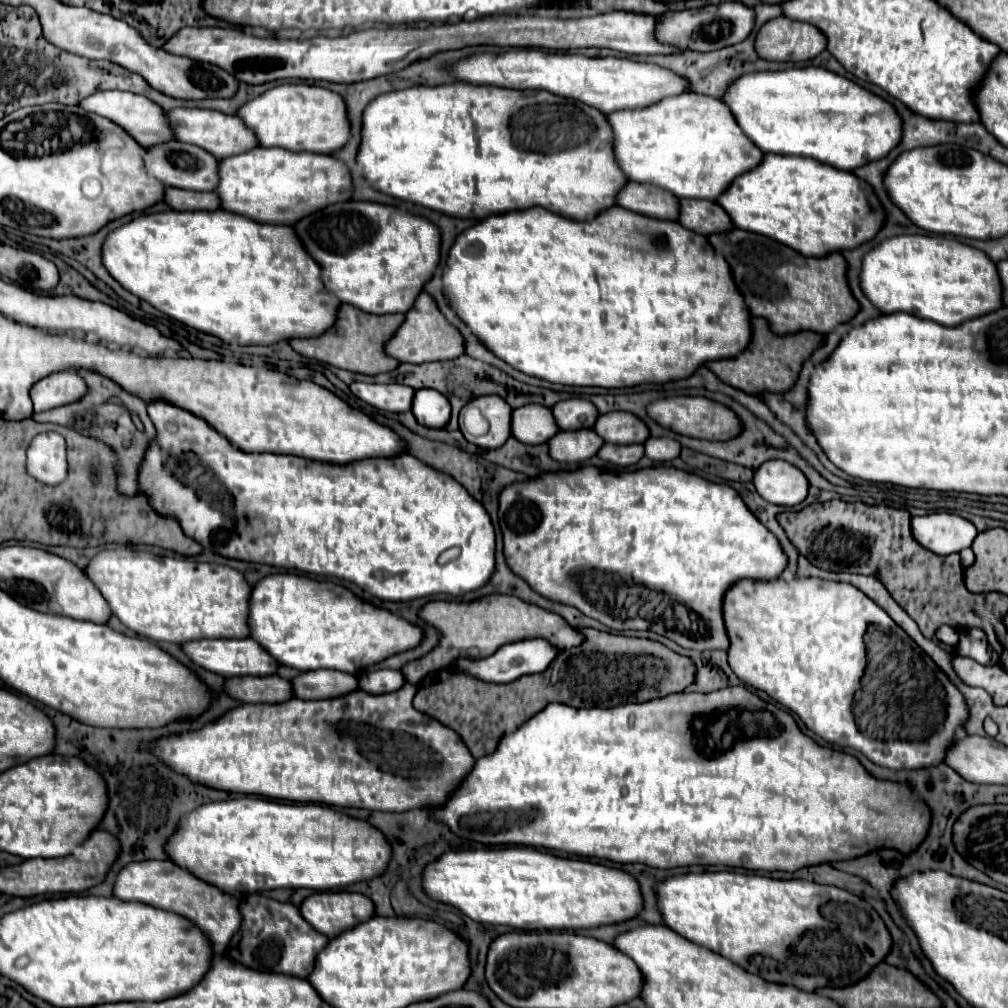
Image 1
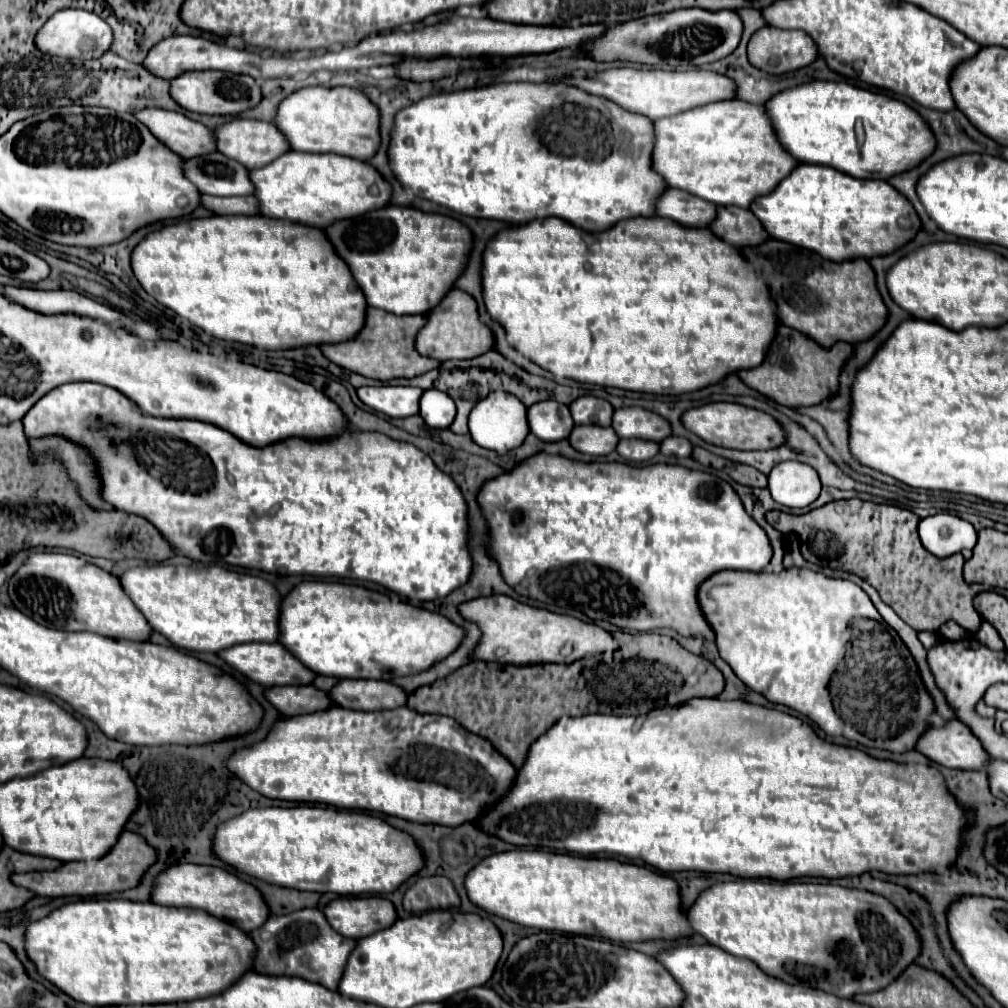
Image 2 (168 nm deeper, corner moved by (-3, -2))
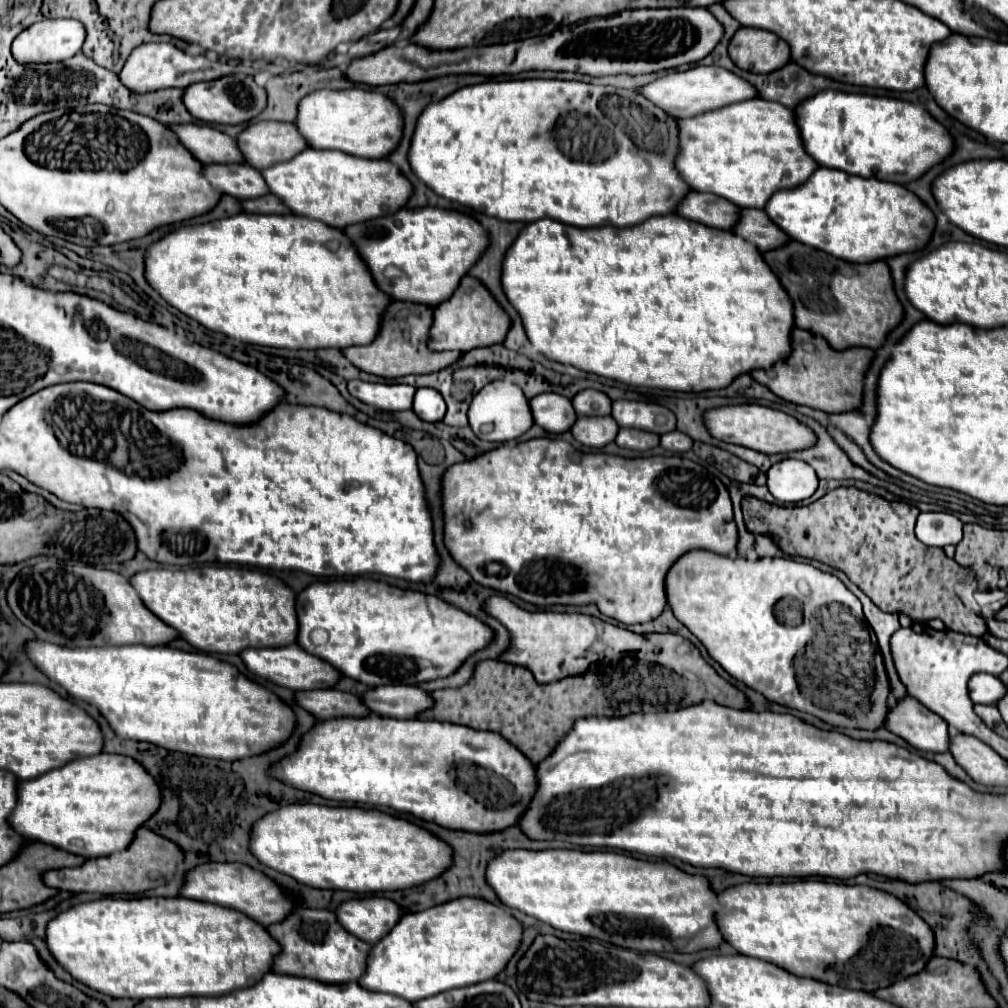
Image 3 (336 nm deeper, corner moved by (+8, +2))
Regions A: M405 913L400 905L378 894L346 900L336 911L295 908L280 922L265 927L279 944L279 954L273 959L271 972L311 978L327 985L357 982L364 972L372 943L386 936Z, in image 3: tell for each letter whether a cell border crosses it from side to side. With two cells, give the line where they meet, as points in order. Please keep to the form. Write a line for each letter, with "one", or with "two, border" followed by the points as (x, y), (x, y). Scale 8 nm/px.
A: two, border (335, 911), (335, 919), (343, 927), (370, 945)

